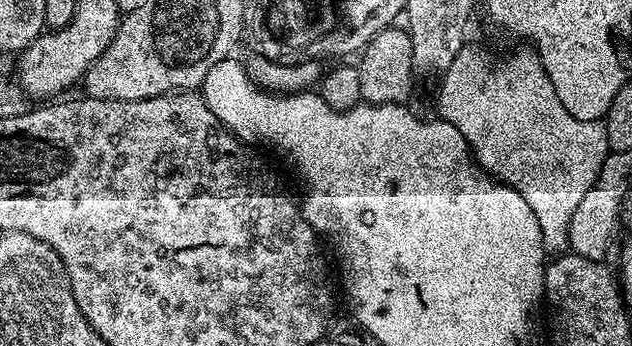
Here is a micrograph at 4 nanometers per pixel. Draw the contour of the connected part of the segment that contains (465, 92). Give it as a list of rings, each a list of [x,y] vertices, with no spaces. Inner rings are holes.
[[[467,43],[456,59],[452,59],[439,81],[442,82],[438,85],[437,116],[452,123],[452,127],[464,135],[474,160],[485,173],[524,195],[528,207],[532,207],[532,215],[536,215],[540,223],[547,254],[561,255],[567,252],[570,247],[568,227],[572,223],[572,215],[576,207],[580,207],[584,195],[588,195],[596,183],[600,167],[612,151],[605,124],[601,120],[576,119],[570,114],[564,103],[560,103],[542,61],[533,48],[518,49],[500,58],[494,65],[493,59],[480,46]]]

